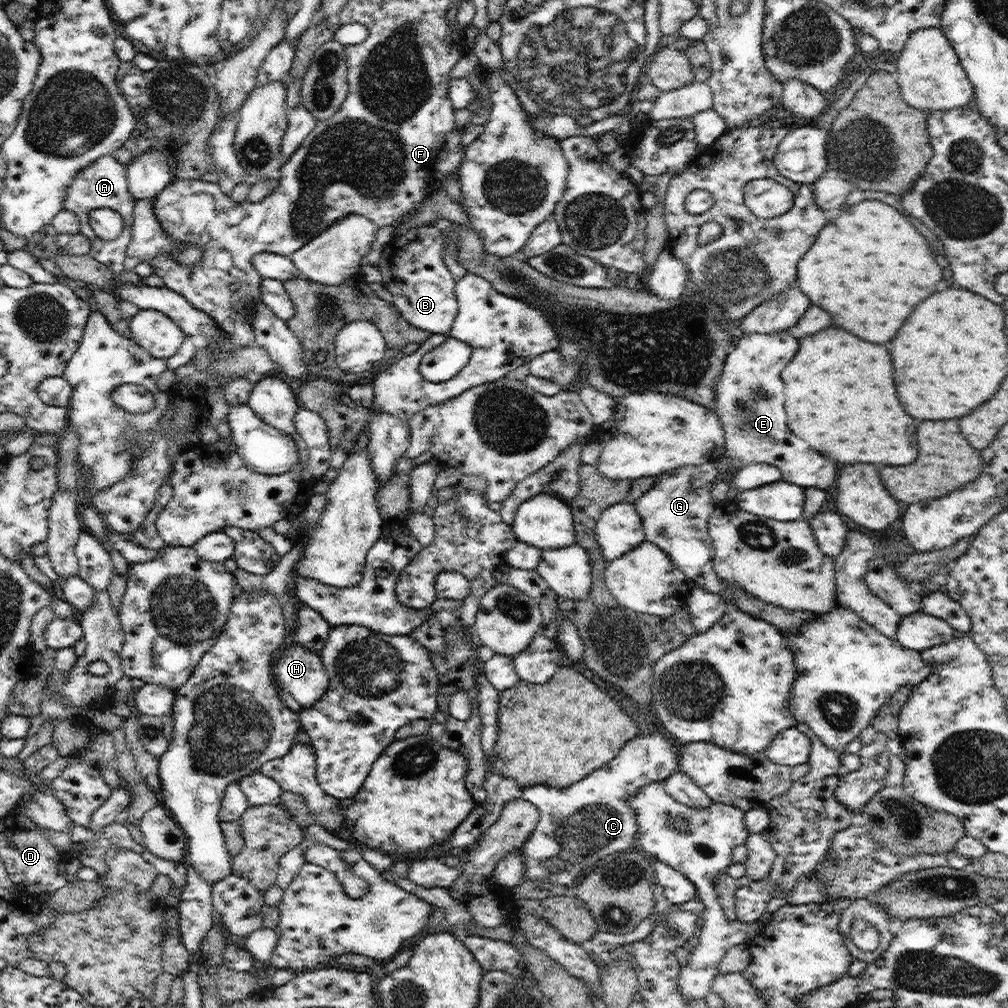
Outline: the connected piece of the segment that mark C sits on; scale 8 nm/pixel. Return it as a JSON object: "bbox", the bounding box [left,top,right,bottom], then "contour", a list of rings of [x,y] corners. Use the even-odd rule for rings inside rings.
{"bbox":[521,728,682,889],"contour":[[[658,728],[654,733],[640,734],[630,739],[608,764],[597,768],[576,784],[566,788],[537,784],[523,789],[523,797],[538,807],[540,815],[536,828],[521,850],[526,864],[525,880],[548,879],[553,884],[566,885],[572,889],[581,877],[596,869],[600,863],[618,852],[633,848],[638,841],[638,823],[634,810],[629,806],[630,797],[640,787],[652,781],[664,781],[676,771],[680,764],[681,749],[682,746],[671,735]]]}

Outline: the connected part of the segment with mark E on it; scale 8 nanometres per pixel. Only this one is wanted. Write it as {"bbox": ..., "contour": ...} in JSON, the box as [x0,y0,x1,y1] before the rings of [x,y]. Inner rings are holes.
{"bbox":[716,330,838,490],"contour":[[[790,330],[744,333],[728,354],[716,392],[716,414],[724,430],[726,449],[716,460],[718,481],[724,478],[736,461],[742,462],[742,466],[773,464],[780,469],[786,482],[797,484],[805,490],[810,486],[826,490],[836,480],[838,464],[812,450],[804,440],[794,436],[786,424],[786,388],[780,380],[780,372],[794,358],[800,348],[798,344],[798,338],[792,336]],[[760,395],[764,400],[757,400]]]}

